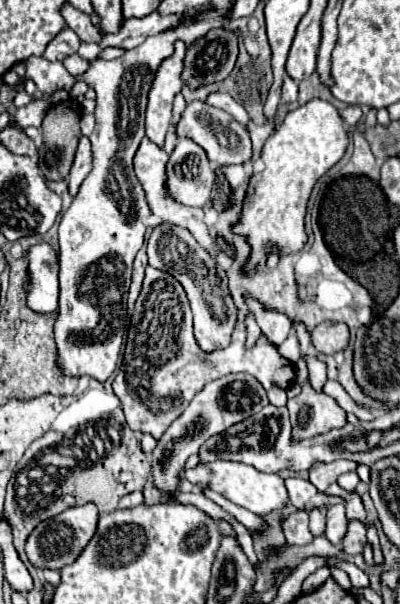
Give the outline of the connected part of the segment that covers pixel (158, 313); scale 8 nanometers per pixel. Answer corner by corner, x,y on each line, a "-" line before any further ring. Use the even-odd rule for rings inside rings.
147,265
143,289
129,323
123,367
113,381
113,391
121,399
127,425
133,431
149,433
159,441
167,427
191,403
193,395
197,395
209,381
229,373
249,373
259,379
265,389
281,387
287,391
295,383
295,367
281,357
277,345
273,345
263,333
249,349
245,347
245,341
233,339
233,343
221,353
205,357
205,353
197,349
193,337
193,321
185,289
173,275
-
265,351
269,351
267,367

